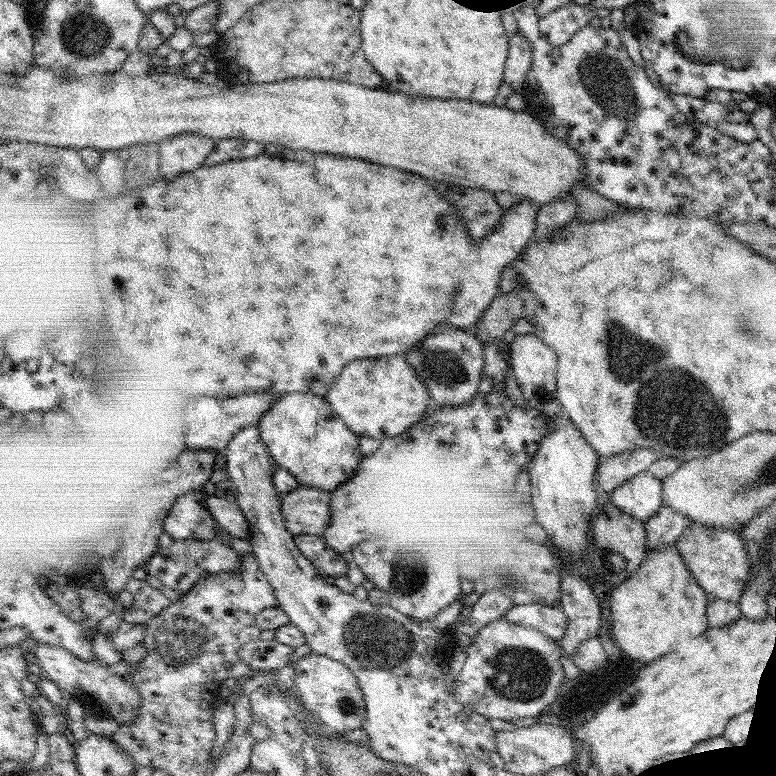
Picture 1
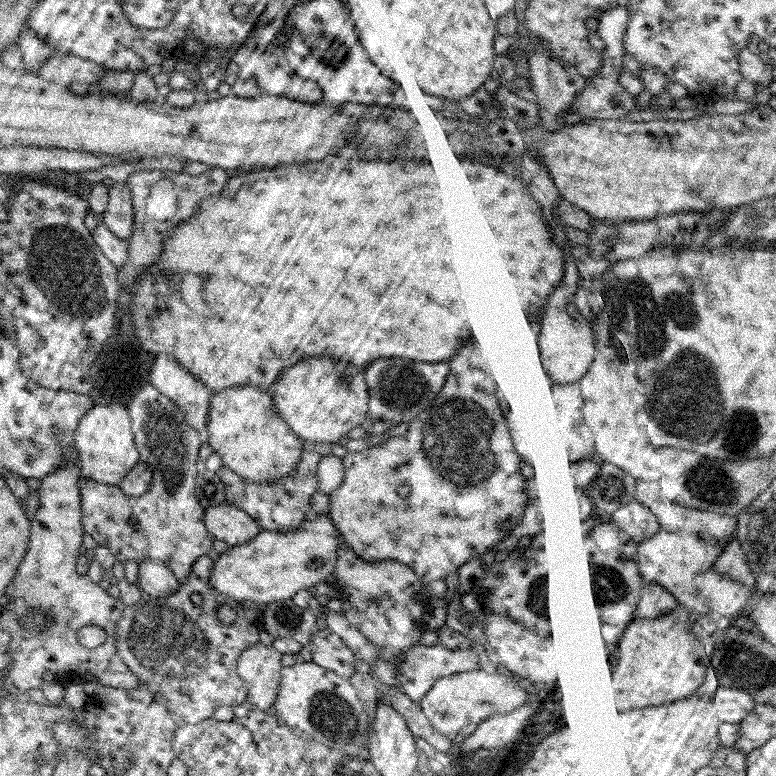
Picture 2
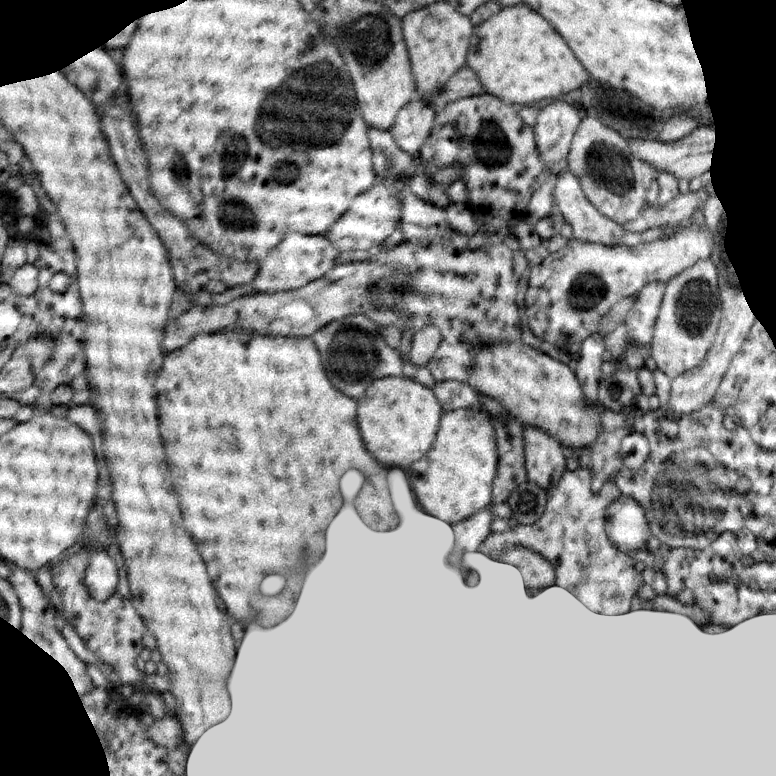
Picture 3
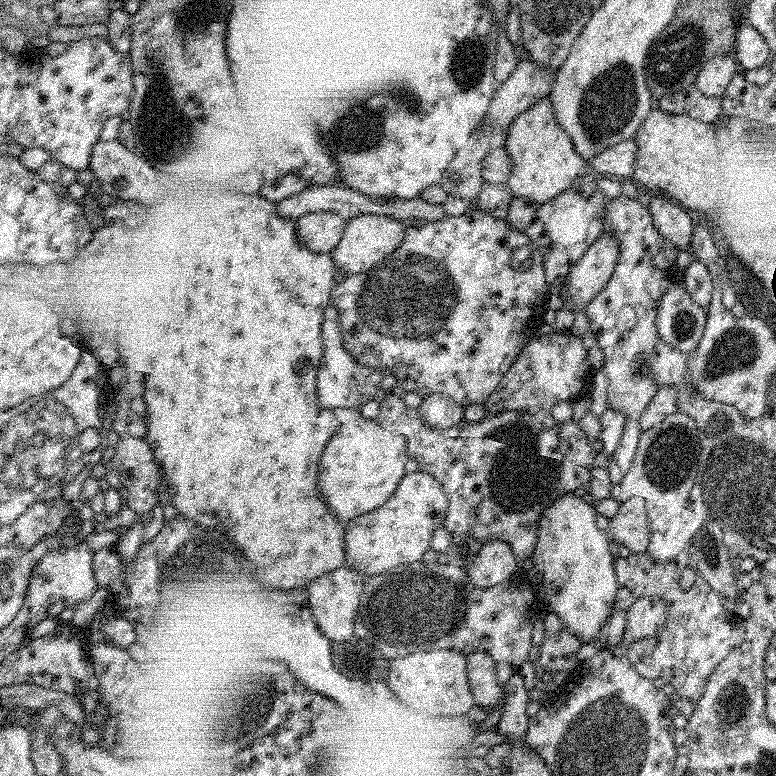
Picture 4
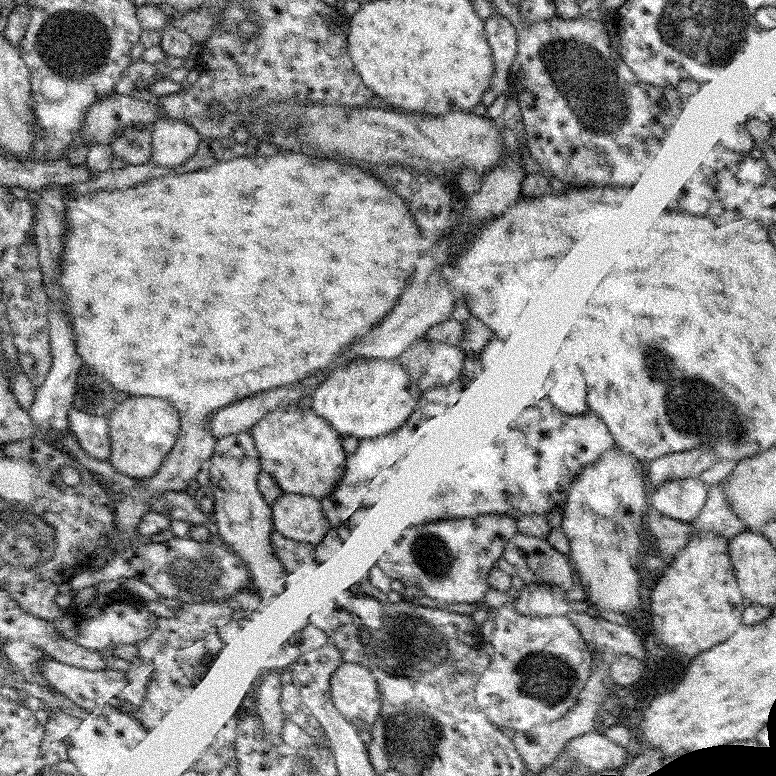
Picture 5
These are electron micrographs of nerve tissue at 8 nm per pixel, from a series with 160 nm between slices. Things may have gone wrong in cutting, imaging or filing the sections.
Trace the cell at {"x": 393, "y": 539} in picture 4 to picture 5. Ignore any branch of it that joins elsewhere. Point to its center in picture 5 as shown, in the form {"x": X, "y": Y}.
{"x": 307, "y": 456}

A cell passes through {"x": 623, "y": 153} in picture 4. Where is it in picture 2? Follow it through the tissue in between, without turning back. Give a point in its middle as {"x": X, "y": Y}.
{"x": 652, "y": 600}

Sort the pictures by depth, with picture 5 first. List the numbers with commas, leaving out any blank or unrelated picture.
5, 1, 3, 2, 4

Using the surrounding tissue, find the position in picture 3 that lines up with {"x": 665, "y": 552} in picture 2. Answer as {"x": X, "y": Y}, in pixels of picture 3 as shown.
{"x": 434, "y": 92}

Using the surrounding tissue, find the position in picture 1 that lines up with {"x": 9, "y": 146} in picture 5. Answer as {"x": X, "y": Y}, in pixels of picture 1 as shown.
{"x": 23, "y": 140}

